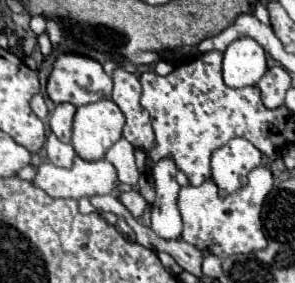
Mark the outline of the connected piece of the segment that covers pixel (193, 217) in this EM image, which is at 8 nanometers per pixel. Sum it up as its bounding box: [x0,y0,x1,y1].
[179,166,273,258]

